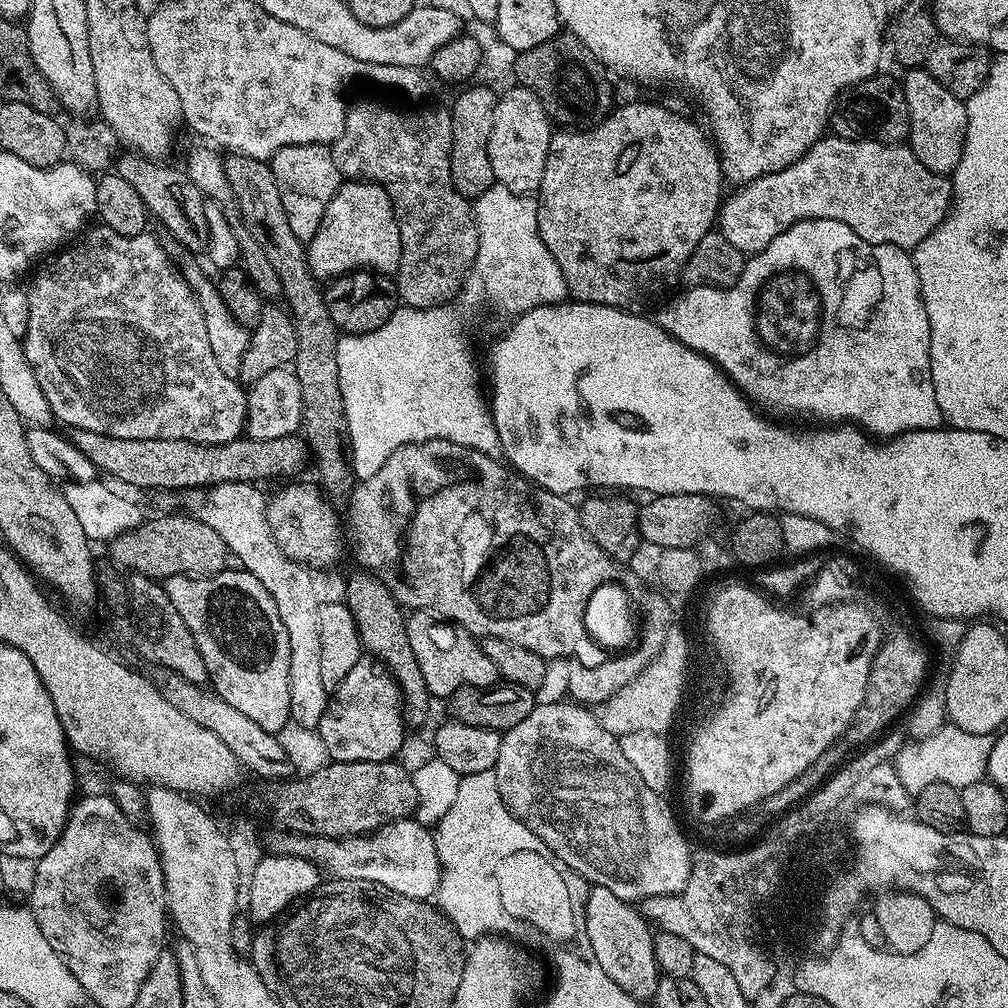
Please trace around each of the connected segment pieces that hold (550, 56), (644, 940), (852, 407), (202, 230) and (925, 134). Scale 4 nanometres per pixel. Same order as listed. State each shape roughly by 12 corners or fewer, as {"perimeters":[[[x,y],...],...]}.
{"perimeters":[[[567,30],[517,52],[515,83],[549,120],[591,126],[612,84]],[[593,884],[582,904],[596,964],[636,1001],[662,975],[639,907]],[[800,220],[654,316],[761,409],[926,430],[905,249]],[[131,150],[114,171],[184,248],[208,246],[188,173]],[[923,67],[902,76],[907,147],[937,176],[958,166],[968,105]]]}

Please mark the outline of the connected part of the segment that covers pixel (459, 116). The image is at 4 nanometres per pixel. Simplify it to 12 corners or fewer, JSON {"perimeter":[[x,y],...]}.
{"perimeter":[[497,89],[450,104],[450,174],[458,194],[496,183],[490,166]]}

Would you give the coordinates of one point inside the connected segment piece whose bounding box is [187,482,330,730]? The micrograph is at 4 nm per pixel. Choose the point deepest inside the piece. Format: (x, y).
(237, 511)

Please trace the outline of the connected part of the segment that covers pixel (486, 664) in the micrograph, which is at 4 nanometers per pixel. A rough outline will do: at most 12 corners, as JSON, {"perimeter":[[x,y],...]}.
{"perimeter":[[430,611],[406,638],[429,697],[491,688],[498,670],[480,640]]}

